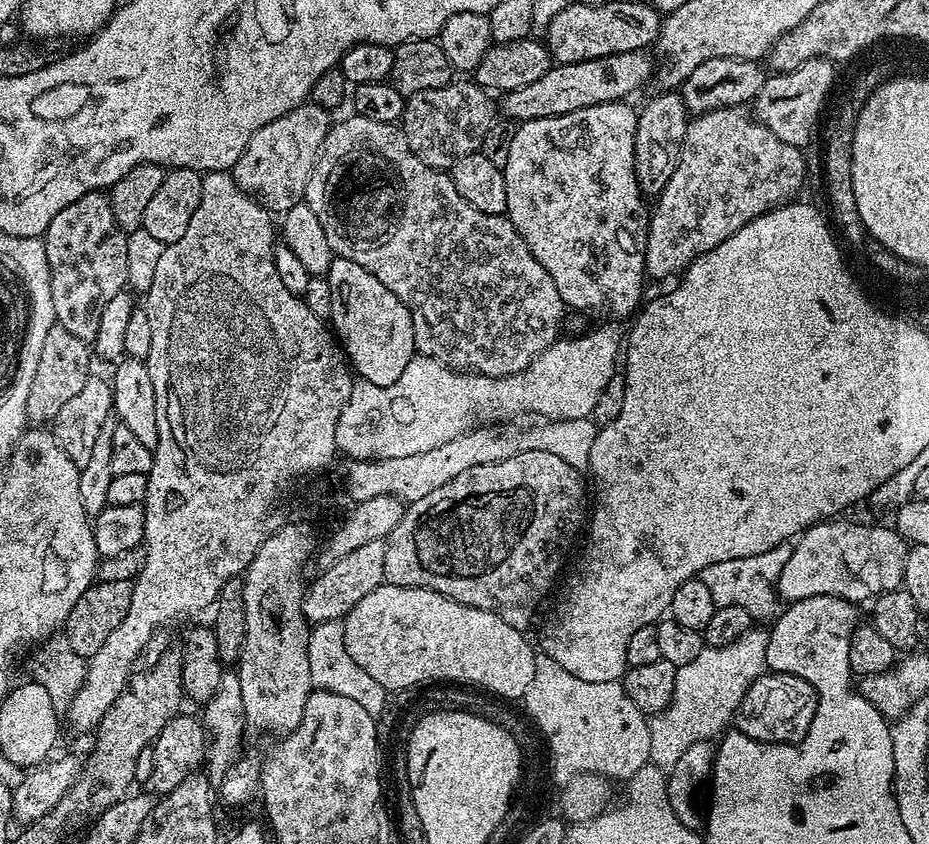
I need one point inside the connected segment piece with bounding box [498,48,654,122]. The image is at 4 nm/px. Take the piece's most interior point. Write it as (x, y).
(564, 88)

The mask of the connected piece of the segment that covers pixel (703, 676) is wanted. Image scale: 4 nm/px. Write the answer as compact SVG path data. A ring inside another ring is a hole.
M754 626L728 646L706 646L693 662L677 668L674 698L670 706L649 719L649 763L658 765L668 772L682 757L684 751L696 742L719 737L735 719L748 688L765 673L768 645L769 631L765 627Z

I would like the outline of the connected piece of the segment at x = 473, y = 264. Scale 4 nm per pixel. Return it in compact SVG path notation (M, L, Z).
M355 114L348 116L339 123L333 123L328 129L303 196L303 203L308 204L314 214L318 214L318 222L322 222L326 242L330 242L333 253L350 262L358 262L362 270L370 270L370 274L374 274L374 278L378 278L378 282L382 282L382 286L386 286L386 290L390 290L390 294L394 294L394 298L398 298L398 302L402 302L402 306L410 310L414 322L414 342L419 355L434 358L458 372L475 372L477 376L509 376L524 372L526 366L534 362L534 358L538 358L556 343L561 335L560 323L564 320L564 312L566 313L562 294L558 294L558 286L554 286L550 274L542 270L542 262L538 262L538 258L530 254L530 246L526 246L507 215L495 216L482 214L482 210L474 210L474 206L470 206L470 202L466 202L466 198L462 198L462 194L454 190L454 182L447 171L433 169L419 160L410 150L403 131L396 124L370 122L370 118Z

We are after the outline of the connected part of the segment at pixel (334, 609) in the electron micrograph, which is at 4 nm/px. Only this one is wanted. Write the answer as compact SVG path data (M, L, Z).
M383 540L366 542L366 546L361 546L358 550L353 550L351 554L338 558L338 562L334 562L334 566L323 569L319 573L320 577L313 584L311 581L307 585L304 594L304 616L309 625L343 621L348 612L354 610L354 606L358 602L362 602L362 598L366 598L366 594L370 594L370 590L385 583L385 570L386 550Z

